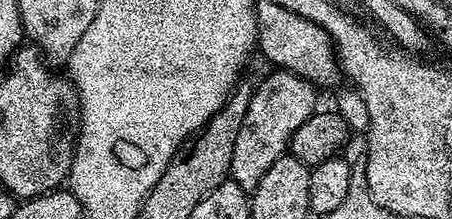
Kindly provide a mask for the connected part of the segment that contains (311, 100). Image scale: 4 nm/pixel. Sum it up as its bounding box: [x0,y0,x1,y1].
[230,72,319,191]

